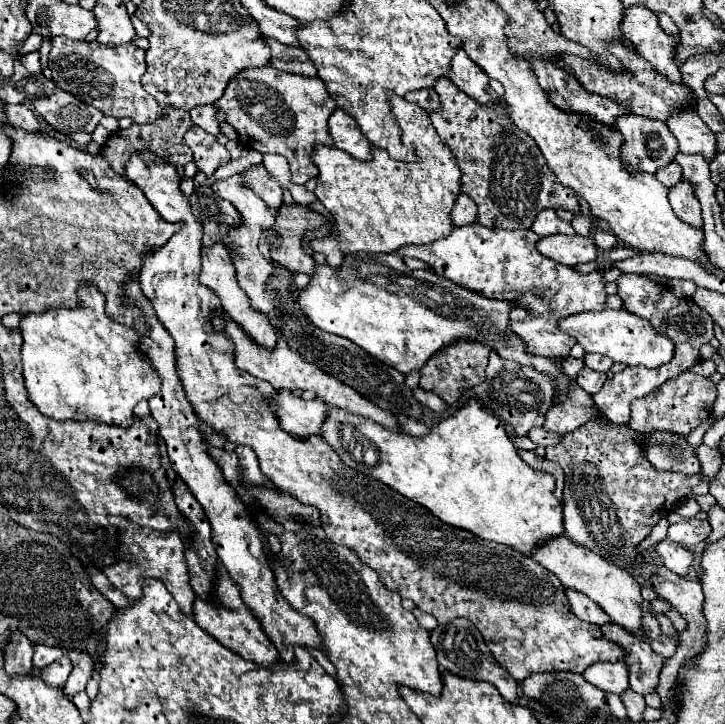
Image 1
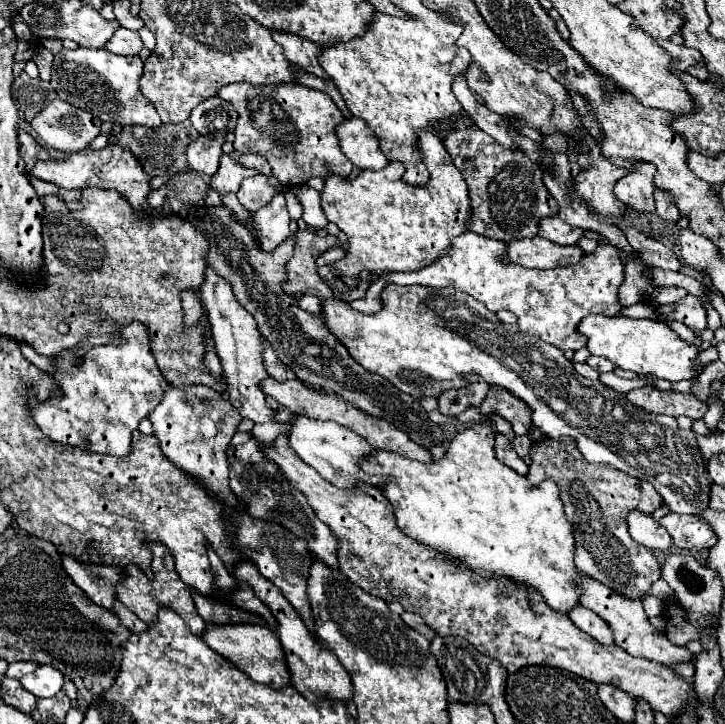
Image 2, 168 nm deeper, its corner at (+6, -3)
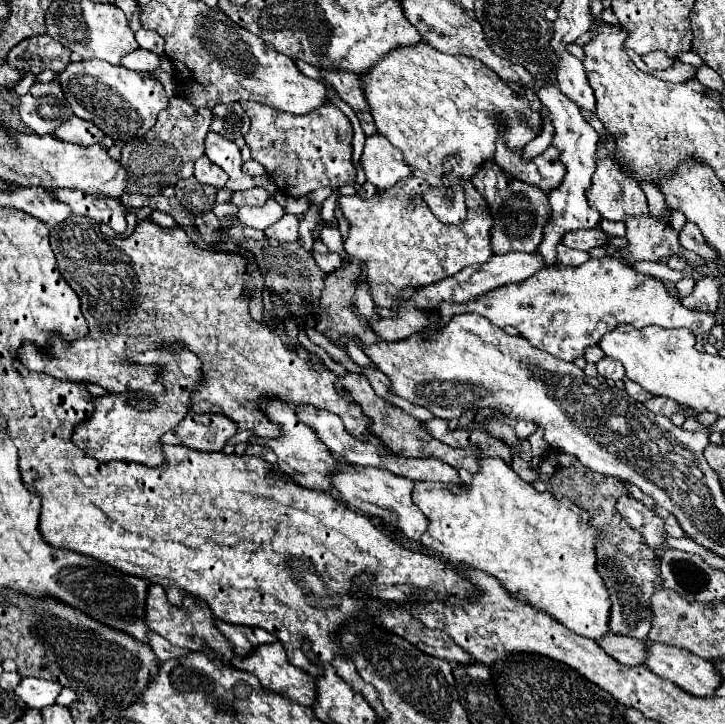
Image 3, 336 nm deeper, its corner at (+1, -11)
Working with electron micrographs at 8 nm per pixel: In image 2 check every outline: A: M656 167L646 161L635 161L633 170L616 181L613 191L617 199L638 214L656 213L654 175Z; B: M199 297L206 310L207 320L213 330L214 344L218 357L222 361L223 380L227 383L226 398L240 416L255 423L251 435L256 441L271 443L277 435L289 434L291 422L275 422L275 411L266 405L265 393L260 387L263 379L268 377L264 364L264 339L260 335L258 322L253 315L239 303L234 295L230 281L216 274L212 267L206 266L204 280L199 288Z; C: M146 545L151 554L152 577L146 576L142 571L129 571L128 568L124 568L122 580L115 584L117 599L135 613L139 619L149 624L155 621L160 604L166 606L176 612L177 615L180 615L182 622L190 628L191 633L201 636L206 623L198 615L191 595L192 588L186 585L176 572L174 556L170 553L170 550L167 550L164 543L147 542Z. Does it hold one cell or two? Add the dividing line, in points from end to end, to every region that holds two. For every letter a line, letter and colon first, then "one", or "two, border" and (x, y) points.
A: one
B: one
C: one

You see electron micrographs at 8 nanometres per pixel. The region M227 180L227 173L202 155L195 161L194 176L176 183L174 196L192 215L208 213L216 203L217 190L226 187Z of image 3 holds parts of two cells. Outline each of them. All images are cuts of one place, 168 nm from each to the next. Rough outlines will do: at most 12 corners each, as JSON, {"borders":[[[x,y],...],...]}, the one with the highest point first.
{"borders":[[[206,155],[195,161],[194,177],[218,190],[226,187],[227,173]],[[194,176],[179,180],[176,199],[192,215],[208,213],[218,189]]]}

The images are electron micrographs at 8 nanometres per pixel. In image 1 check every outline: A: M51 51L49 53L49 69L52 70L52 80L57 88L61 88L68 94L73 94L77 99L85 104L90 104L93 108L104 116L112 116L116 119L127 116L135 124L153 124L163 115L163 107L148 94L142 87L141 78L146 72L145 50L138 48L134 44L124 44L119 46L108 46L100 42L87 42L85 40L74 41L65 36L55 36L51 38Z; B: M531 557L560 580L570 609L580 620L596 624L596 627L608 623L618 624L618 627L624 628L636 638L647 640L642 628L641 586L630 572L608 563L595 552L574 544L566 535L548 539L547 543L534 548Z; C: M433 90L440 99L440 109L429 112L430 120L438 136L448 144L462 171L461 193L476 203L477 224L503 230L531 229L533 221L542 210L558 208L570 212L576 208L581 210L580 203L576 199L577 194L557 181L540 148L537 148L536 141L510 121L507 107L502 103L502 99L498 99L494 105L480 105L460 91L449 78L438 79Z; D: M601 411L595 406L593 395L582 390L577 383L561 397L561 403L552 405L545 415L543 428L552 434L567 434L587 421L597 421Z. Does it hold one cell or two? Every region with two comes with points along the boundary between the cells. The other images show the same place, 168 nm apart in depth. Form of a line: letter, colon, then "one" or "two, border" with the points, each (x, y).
A: one
B: two, border (565, 589), (574, 589), (589, 597), (612, 622)
C: one
D: one

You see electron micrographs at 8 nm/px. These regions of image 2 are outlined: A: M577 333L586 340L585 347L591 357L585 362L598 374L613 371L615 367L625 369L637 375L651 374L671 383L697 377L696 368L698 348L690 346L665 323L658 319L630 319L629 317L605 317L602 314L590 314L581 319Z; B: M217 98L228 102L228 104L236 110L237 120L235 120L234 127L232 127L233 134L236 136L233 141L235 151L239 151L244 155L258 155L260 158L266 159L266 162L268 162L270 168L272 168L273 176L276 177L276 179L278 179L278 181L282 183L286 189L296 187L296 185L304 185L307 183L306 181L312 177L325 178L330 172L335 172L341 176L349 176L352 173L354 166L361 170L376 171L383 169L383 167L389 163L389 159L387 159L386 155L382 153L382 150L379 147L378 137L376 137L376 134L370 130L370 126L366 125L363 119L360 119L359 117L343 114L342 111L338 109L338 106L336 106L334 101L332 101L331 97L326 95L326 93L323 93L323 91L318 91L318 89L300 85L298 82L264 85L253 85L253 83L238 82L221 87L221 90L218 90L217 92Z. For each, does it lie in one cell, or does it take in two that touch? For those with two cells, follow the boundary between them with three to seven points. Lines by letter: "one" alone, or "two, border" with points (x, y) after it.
A: two, border (591, 356), (603, 356), (615, 366)
B: two, border (346, 115), (334, 128), (334, 134), (341, 151), (354, 165)

